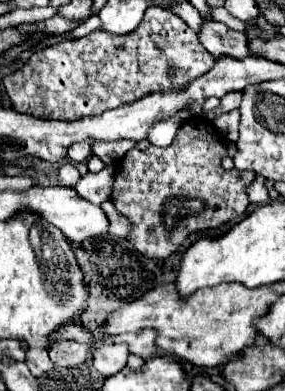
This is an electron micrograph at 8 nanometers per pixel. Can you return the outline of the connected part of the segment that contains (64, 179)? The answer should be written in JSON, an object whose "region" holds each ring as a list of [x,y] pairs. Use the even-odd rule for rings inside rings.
{"region":[[[65,160],[65,162],[59,166],[59,170],[57,170],[55,176],[57,176],[59,186],[65,186],[65,188],[73,188],[73,186],[79,182],[79,178],[81,178],[77,166],[75,166],[73,162],[69,162],[69,160]]]}

